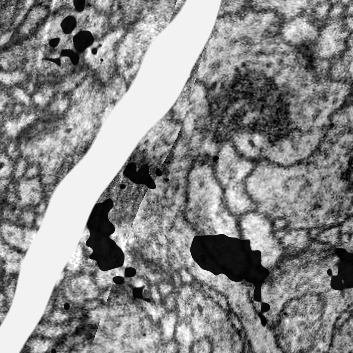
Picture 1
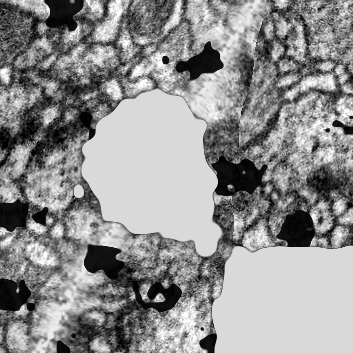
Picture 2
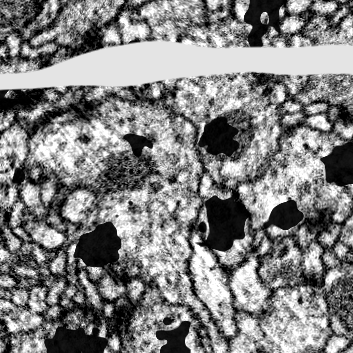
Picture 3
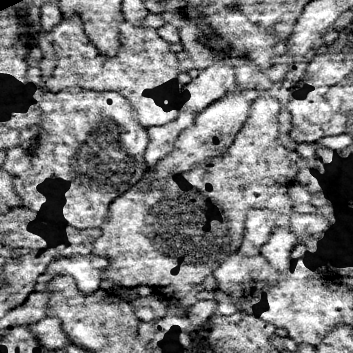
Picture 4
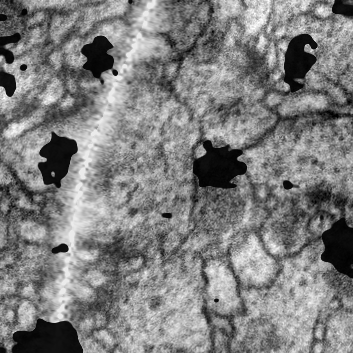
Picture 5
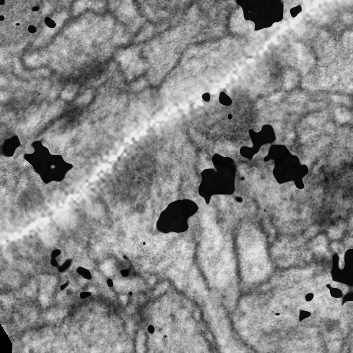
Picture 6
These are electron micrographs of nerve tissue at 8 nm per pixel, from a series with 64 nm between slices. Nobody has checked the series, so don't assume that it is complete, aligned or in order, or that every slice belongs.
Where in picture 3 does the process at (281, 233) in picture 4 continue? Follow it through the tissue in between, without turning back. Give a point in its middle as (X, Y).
(47, 238)

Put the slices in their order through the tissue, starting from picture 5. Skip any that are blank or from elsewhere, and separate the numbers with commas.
5, 2, 3, 6, 1, 4

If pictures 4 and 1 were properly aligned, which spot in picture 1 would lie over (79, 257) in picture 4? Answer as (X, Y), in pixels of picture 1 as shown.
(117, 50)

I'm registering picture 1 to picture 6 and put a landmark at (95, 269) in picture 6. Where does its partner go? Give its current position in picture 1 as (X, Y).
(97, 297)

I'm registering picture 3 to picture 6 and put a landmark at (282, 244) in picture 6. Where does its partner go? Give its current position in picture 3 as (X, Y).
(273, 262)

